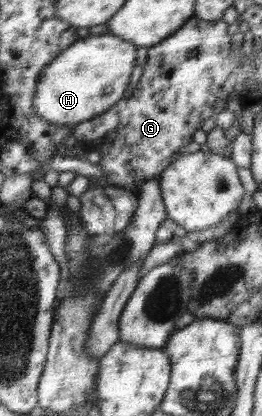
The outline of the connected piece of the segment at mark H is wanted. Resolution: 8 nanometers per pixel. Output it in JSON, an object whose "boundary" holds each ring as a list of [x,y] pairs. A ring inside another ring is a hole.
{"boundary":[[[112,33],[80,38],[42,70],[32,100],[34,111],[49,123],[75,126],[112,108],[130,84],[138,48]]]}

